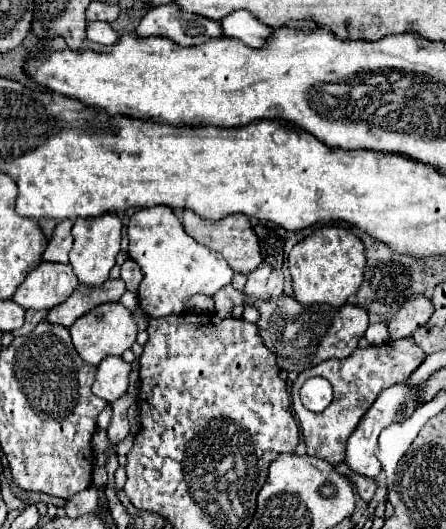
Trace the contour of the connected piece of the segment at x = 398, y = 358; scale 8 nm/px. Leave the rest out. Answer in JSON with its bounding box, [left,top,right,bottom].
[291,338,425,464]

